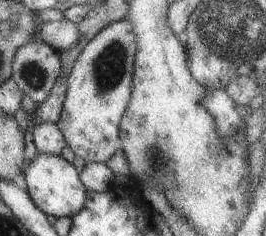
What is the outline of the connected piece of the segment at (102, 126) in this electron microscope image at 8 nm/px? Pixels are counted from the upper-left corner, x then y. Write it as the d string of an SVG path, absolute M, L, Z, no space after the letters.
M124 17L95 33L81 47L70 68L65 98L55 124L61 129L65 145L85 163L105 163L121 147L119 121L131 94L136 52L130 20Z

